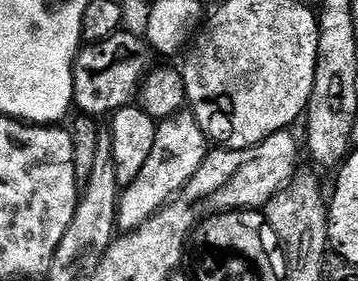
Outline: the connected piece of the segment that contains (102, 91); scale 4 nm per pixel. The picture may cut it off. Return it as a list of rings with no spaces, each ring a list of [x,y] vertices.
[[[119,31],[98,44],[85,44],[77,54],[76,68],[72,71],[75,108],[81,114],[97,119],[103,118],[103,113],[116,113],[120,109],[118,103],[130,97],[128,88],[139,90],[142,85],[140,80],[145,76],[144,81],[152,73],[150,71],[156,61],[157,54],[143,36],[135,37],[125,31]]]

